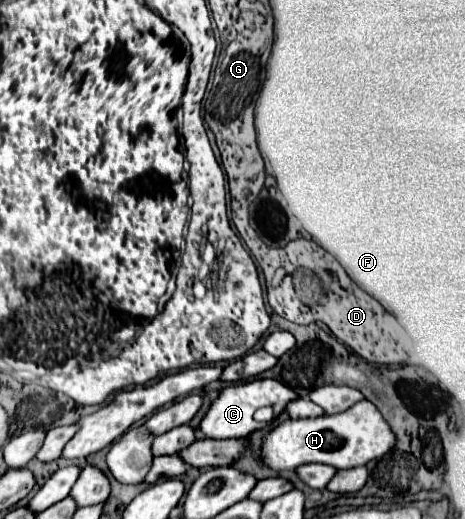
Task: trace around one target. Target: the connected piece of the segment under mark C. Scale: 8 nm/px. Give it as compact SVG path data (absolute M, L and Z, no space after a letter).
M254 379L254 381L246 381L246 383L238 383L238 385L230 385L230 387L224 387L218 397L212 401L212 405L208 407L206 415L202 417L200 425L198 425L198 431L204 435L204 437L210 437L210 439L238 439L238 437L244 437L256 429L262 429L264 423L258 423L254 421L254 411L260 409L260 407L272 407L274 413L282 413L286 403L296 399L298 395L288 389L288 387L282 387L282 383L274 381L274 379Z

